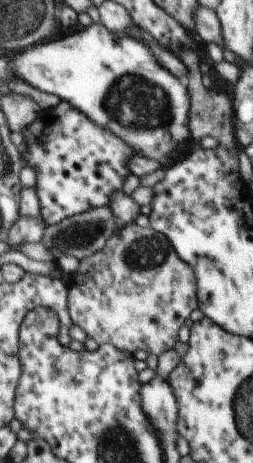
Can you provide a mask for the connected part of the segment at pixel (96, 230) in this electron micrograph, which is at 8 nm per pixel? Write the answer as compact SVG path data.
M99 207L60 221L58 225L46 225L41 244L50 250L55 261L62 255L75 256L81 261L101 251L105 247L106 241L117 231L118 226L110 207Z

